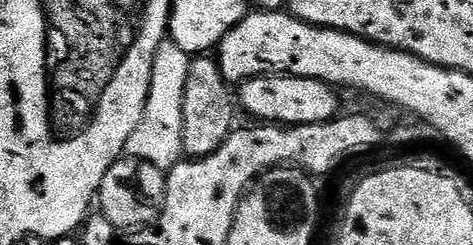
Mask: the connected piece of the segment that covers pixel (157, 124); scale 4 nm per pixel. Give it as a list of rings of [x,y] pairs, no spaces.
[[[172,40],[159,44],[155,52],[155,64],[151,76],[151,88],[147,96],[147,108],[143,112],[143,120],[139,120],[139,128],[131,132],[131,140],[127,140],[125,154],[130,158],[138,158],[144,162],[155,164],[160,170],[168,171],[182,161],[183,148],[183,88],[187,88],[187,72],[190,55],[183,52]]]

